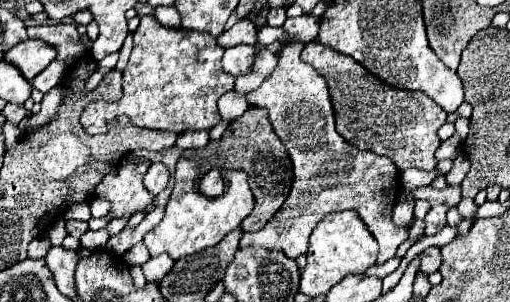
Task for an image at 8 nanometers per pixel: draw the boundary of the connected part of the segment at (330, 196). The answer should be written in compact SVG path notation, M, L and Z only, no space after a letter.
M303 44L285 46L273 74L257 90L245 96L249 104L267 108L273 132L287 148L293 162L293 188L265 228L245 234L239 240L239 248L261 246L267 250L279 250L295 260L307 252L309 234L319 220L331 212L355 208L379 242L377 264L385 264L395 256L399 244L407 240L407 228L391 222L391 212L399 192L397 170L389 158L371 150L359 150L337 134L327 82L299 58L301 50Z

